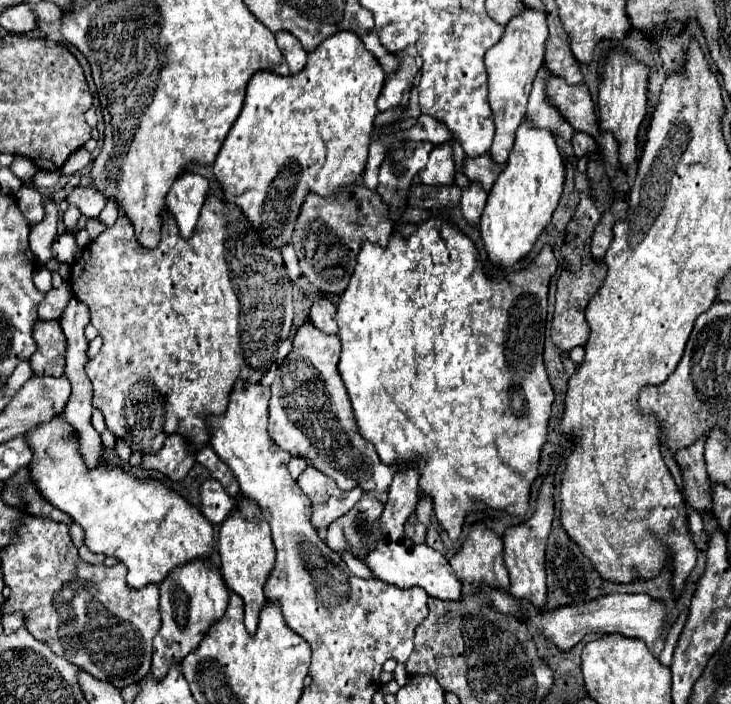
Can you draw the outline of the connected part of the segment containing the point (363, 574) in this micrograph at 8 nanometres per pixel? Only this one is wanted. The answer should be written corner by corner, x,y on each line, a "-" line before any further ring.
345,551
341,554
342,560
347,564
347,567
353,574
363,579
373,578
373,575
365,564
355,558
349,551

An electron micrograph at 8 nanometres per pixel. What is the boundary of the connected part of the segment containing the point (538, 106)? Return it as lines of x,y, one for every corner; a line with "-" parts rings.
543,62
541,70
537,72
537,78
533,82
533,92
529,98
529,108
527,108
527,122
535,128
547,128
551,130
555,136
563,138
565,142
571,142
571,136
575,134
575,130
571,128
569,122
565,122
561,118
561,114
551,108
545,100
545,80
547,74
551,74
551,70
547,68
547,64

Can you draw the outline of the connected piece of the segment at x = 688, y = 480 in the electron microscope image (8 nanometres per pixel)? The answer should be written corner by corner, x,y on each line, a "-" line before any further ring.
705,436
699,438
695,444
683,448
677,452
675,460
683,476
683,496
685,502
699,514
709,514
711,512
711,482
705,472
705,460
703,460
703,444

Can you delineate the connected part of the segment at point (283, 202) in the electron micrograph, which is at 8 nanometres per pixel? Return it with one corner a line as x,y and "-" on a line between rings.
337,32
335,36
323,40
323,44
319,44
319,48
315,52
309,54
307,58
307,66
293,76
279,76
279,74
269,74
269,72
257,72
247,86
247,96
245,96
245,104
243,110
239,114
239,118
235,120
235,124
231,126
219,154
217,160
213,162
213,174
217,178
217,182
223,188
223,198
231,204
235,204
237,208
241,208
241,212
247,216
247,220
251,222
251,226
259,232
259,238
265,244
271,244
271,248
283,248
285,244
291,244
291,236
295,230
295,220
299,216
299,208
303,206
303,200
307,198
307,194
315,192
321,196
337,196
339,188
355,184
357,178
363,174
365,164
367,164
367,150
371,144
371,134
373,134
373,120
377,114
377,96
381,94
383,88
383,80
385,80
385,72
381,68
381,64
377,62
377,58
367,52
365,44
359,40
359,36
355,36
353,32

